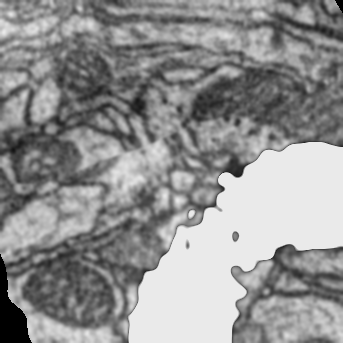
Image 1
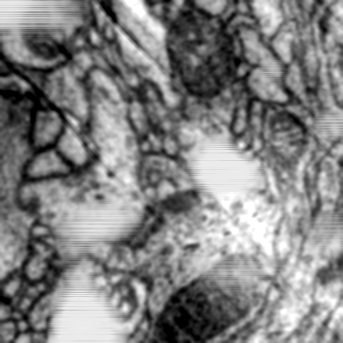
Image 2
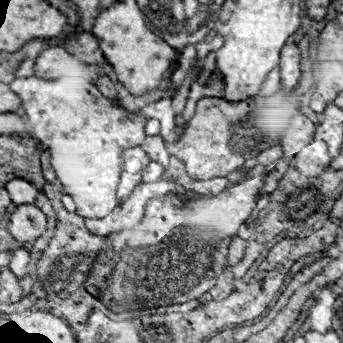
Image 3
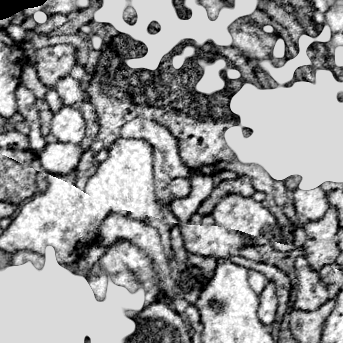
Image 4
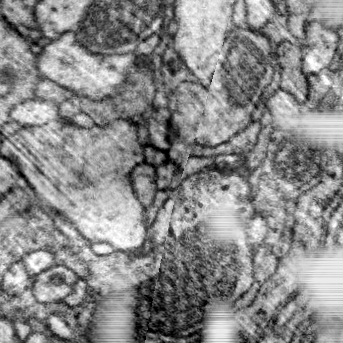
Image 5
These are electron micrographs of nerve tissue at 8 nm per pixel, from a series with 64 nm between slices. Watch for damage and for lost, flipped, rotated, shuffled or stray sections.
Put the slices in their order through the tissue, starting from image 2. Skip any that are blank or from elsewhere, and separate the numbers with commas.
2, 1, 5, 3, 4

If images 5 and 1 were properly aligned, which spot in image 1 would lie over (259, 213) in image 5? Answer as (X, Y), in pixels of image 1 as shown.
(150, 79)

